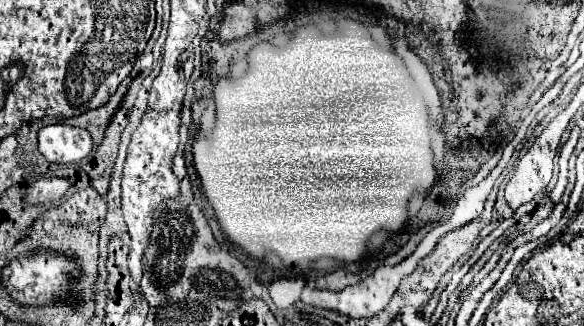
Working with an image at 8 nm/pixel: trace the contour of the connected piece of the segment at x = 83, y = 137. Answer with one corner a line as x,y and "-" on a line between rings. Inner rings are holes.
47,125
37,133
39,153
51,163
75,163
93,151
91,133
71,125

